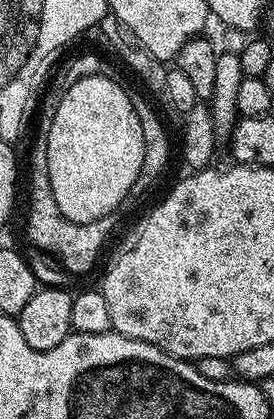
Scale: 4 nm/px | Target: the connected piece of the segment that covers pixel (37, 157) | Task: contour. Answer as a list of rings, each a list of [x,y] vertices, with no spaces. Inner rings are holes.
[[[48,92],[38,104],[38,116],[40,112],[40,133],[32,140],[32,189],[28,192],[28,240],[40,252],[53,256],[68,272],[88,272],[96,264],[108,235],[112,232],[112,216],[103,216],[94,222],[79,224],[70,222],[58,210],[58,202],[54,202],[54,190],[50,190],[50,174],[46,166],[46,142],[50,122],[54,122],[54,110],[58,110],[60,92]]]

